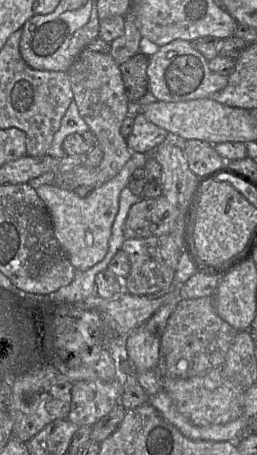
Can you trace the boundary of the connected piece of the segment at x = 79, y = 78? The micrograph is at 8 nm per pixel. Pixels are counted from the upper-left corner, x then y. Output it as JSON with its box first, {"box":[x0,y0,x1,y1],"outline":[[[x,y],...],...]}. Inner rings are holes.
{"box":[28,48,133,191],"outline":[[[85,48],[68,70],[68,75],[79,114],[95,135],[96,144],[103,150],[103,158],[100,165],[95,168],[83,164],[65,173],[49,173],[28,182],[35,189],[41,184],[54,184],[68,191],[74,191],[79,186],[98,187],[115,177],[133,156],[126,139],[120,133],[121,124],[128,115],[129,100],[119,65],[110,53]]]}

